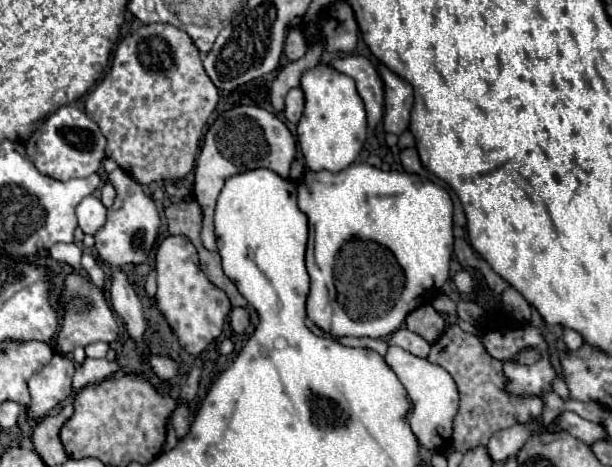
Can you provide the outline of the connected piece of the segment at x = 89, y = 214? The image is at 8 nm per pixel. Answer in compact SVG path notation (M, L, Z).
M88 195L76 207L76 217L78 217L78 227L86 235L94 235L98 229L102 229L106 225L106 207L102 205L102 201L98 197Z

